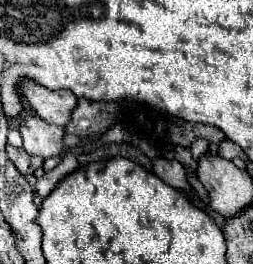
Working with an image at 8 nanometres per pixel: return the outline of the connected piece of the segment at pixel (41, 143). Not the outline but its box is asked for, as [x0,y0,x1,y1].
[18,115,66,159]

